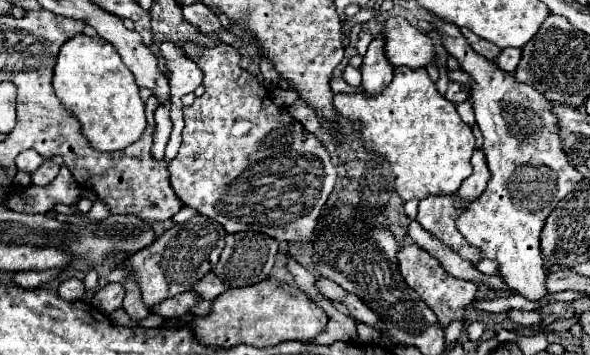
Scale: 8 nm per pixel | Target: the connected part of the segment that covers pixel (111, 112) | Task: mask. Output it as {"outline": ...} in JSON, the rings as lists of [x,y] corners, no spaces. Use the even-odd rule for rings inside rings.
{"outline":[[[76,34],[62,44],[52,84],[60,102],[82,124],[90,144],[102,152],[130,146],[146,128],[144,102],[134,82],[134,74],[124,66],[116,48],[98,36],[90,38],[86,34]]]}

